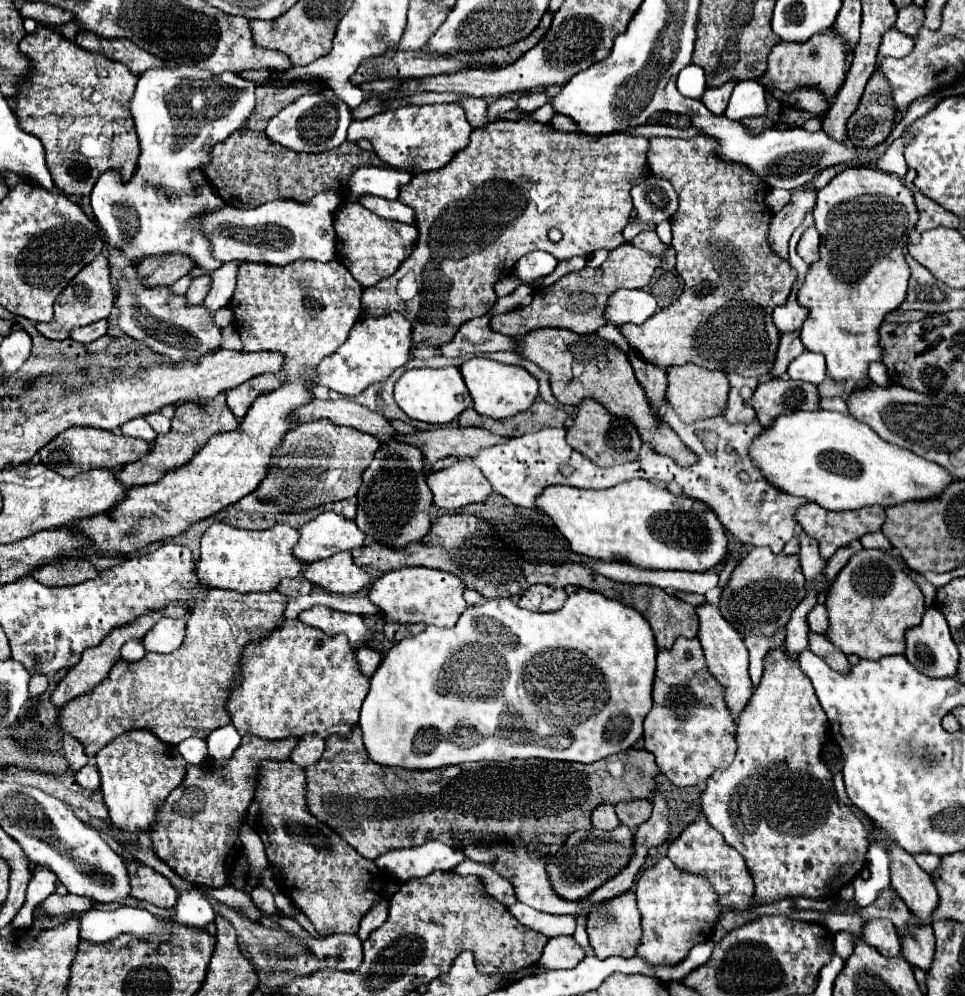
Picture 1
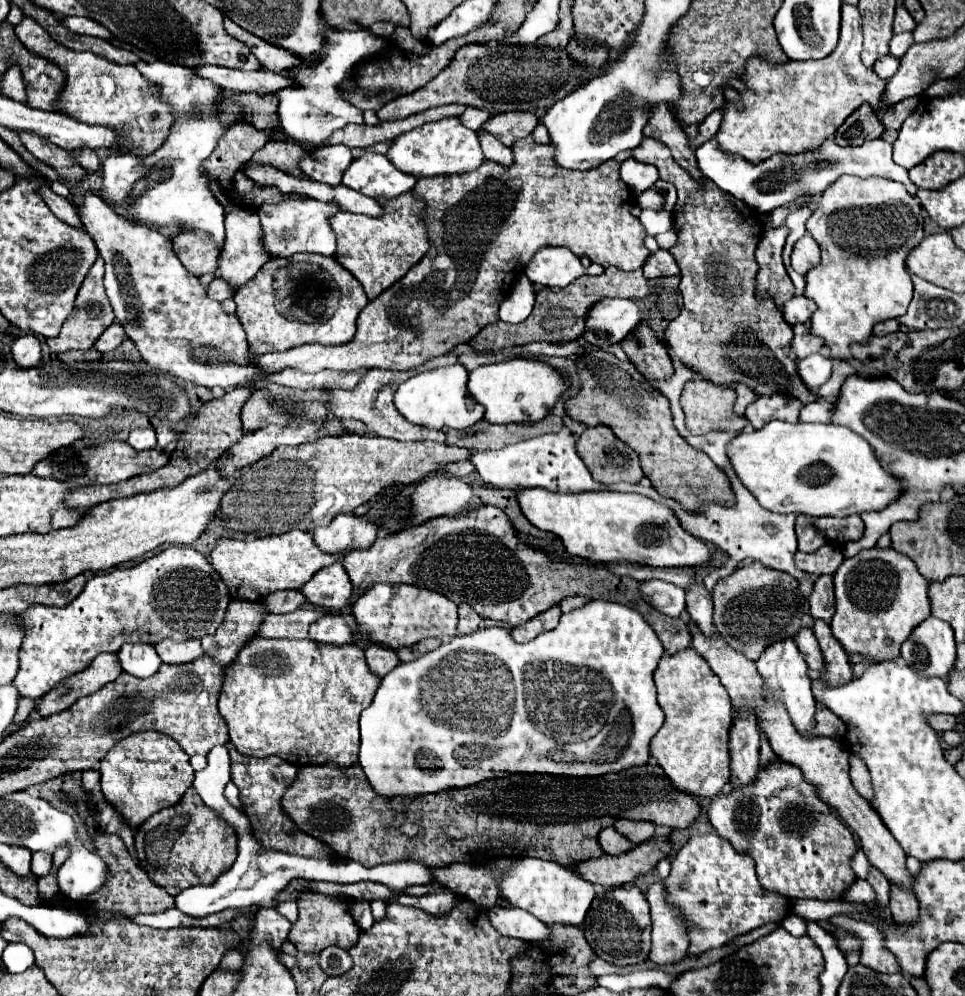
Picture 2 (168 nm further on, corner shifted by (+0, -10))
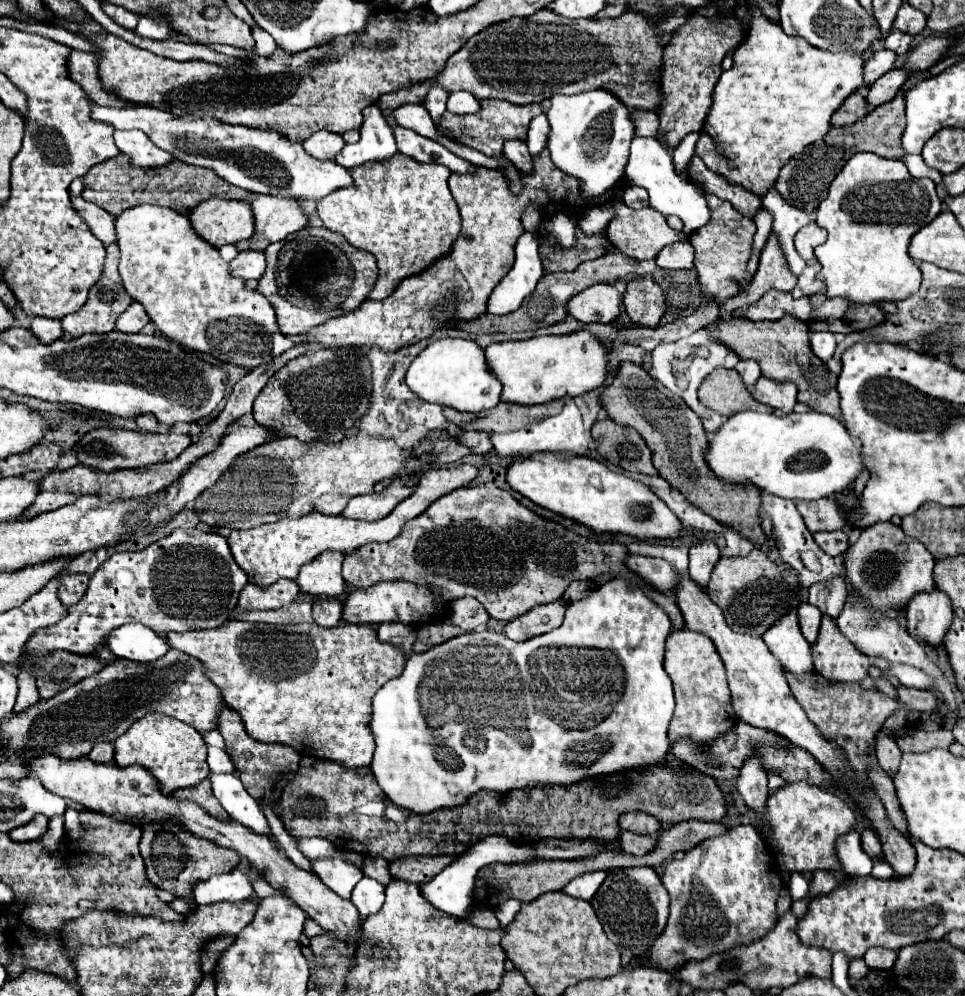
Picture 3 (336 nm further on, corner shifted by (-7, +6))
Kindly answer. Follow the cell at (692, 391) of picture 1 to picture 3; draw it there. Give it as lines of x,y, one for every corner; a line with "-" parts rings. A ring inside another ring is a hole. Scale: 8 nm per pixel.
716,368
708,380
700,386
698,390
700,402
722,414
722,416
732,416
742,410
758,410
758,412
772,412
766,404
760,404
752,398
748,388
744,388
744,382
740,380
740,374
736,370
728,368

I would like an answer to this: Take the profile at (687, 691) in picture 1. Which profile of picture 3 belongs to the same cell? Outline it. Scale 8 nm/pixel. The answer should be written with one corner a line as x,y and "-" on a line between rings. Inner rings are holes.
688,628
670,632
666,640
664,670
672,678
676,710
668,728
670,740
690,738
690,740
716,740
722,732
730,730
738,716
732,710
730,688
726,682
726,670
714,642
706,634
692,632

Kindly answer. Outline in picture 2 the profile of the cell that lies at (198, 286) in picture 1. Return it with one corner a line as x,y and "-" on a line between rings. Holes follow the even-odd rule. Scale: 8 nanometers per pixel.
215,278
215,280
207,286
207,296
209,296
211,300
223,302
223,300
227,300
227,298
231,298
231,296
233,296
233,290
229,288
229,284
227,284
225,280

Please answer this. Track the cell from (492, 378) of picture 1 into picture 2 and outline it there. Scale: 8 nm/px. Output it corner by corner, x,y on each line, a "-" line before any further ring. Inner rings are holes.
507,360
499,364
479,366
469,372
467,382
469,394
485,408
485,420
491,424
511,424
511,422
537,422
545,418
557,398
567,390
563,376
551,366
535,360

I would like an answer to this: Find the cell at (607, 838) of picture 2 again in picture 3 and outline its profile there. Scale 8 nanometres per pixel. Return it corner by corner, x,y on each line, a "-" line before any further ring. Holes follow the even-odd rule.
622,832
620,842
622,842
622,850
632,856
642,856
644,852
652,852
652,848
656,848
656,838
640,836
634,832

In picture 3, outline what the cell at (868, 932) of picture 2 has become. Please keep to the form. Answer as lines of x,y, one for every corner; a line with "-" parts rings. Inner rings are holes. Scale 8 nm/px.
870,948
864,954
864,962
868,968
872,970
890,970
896,962
898,952
896,950
888,950
888,948

